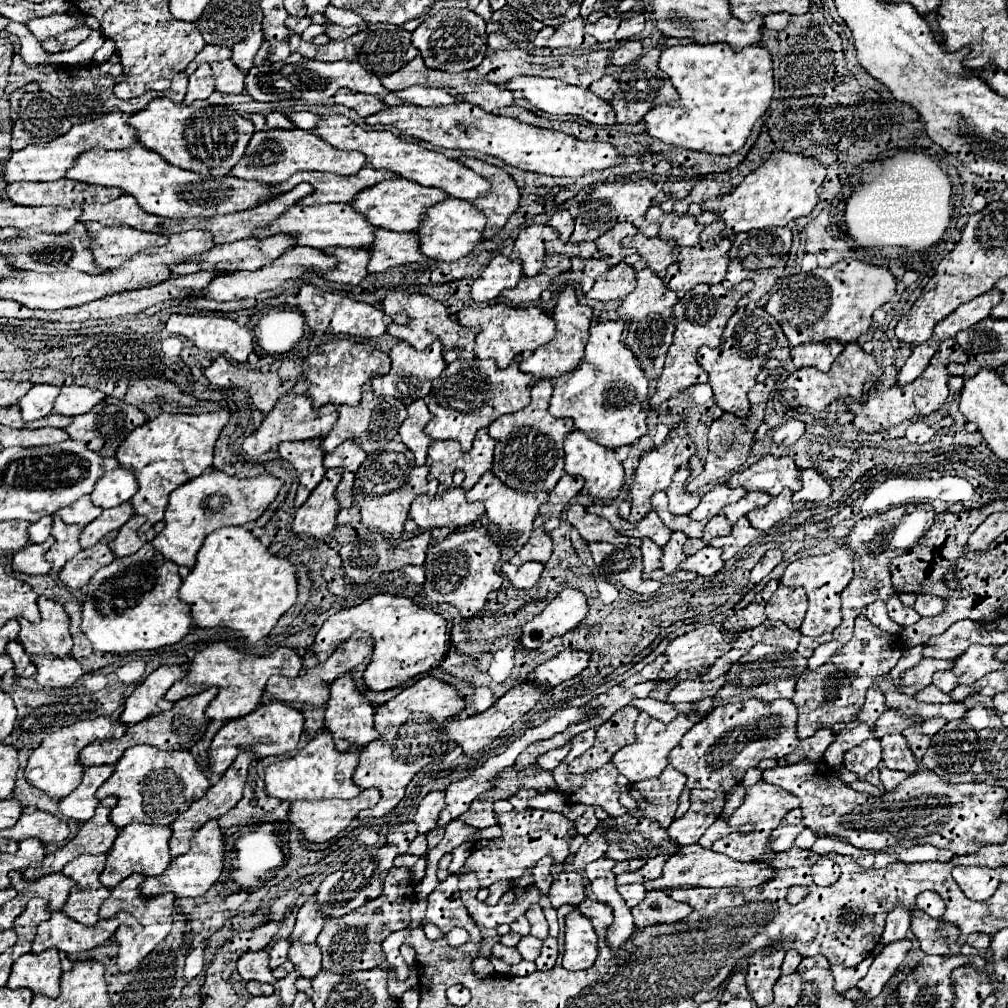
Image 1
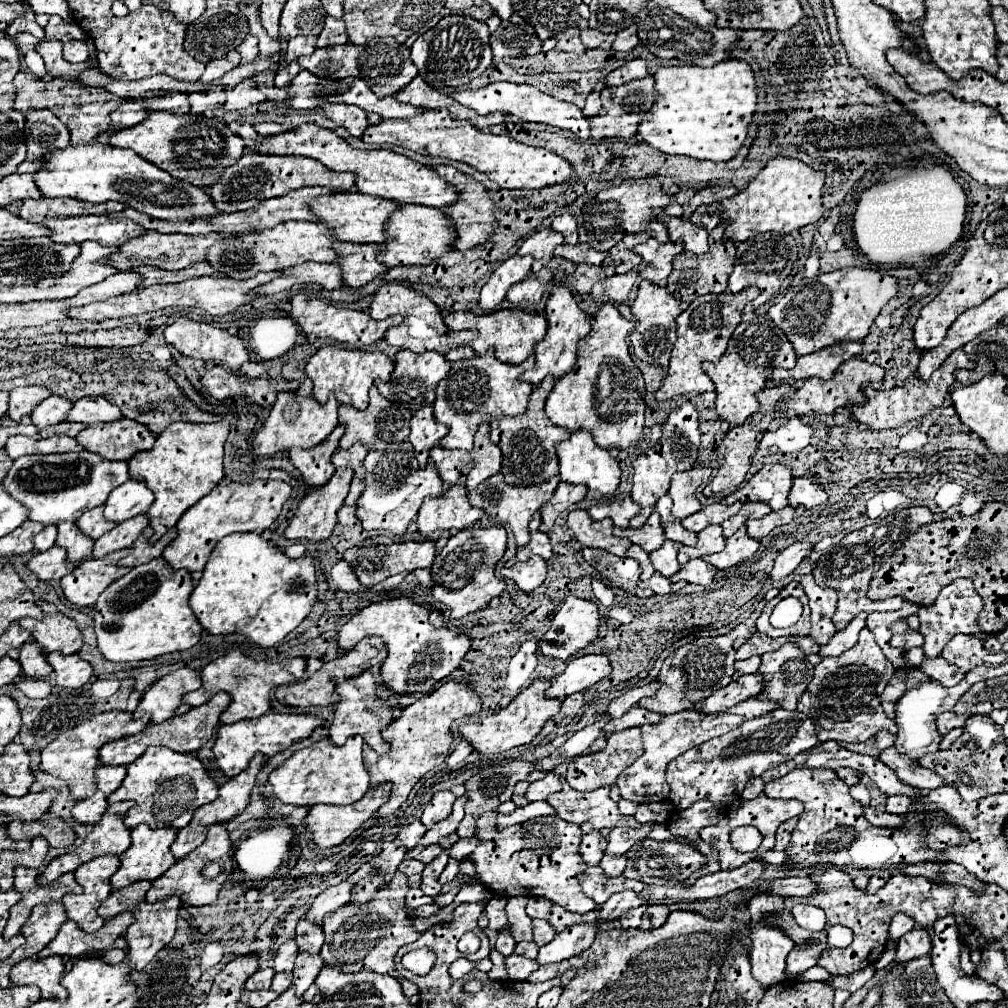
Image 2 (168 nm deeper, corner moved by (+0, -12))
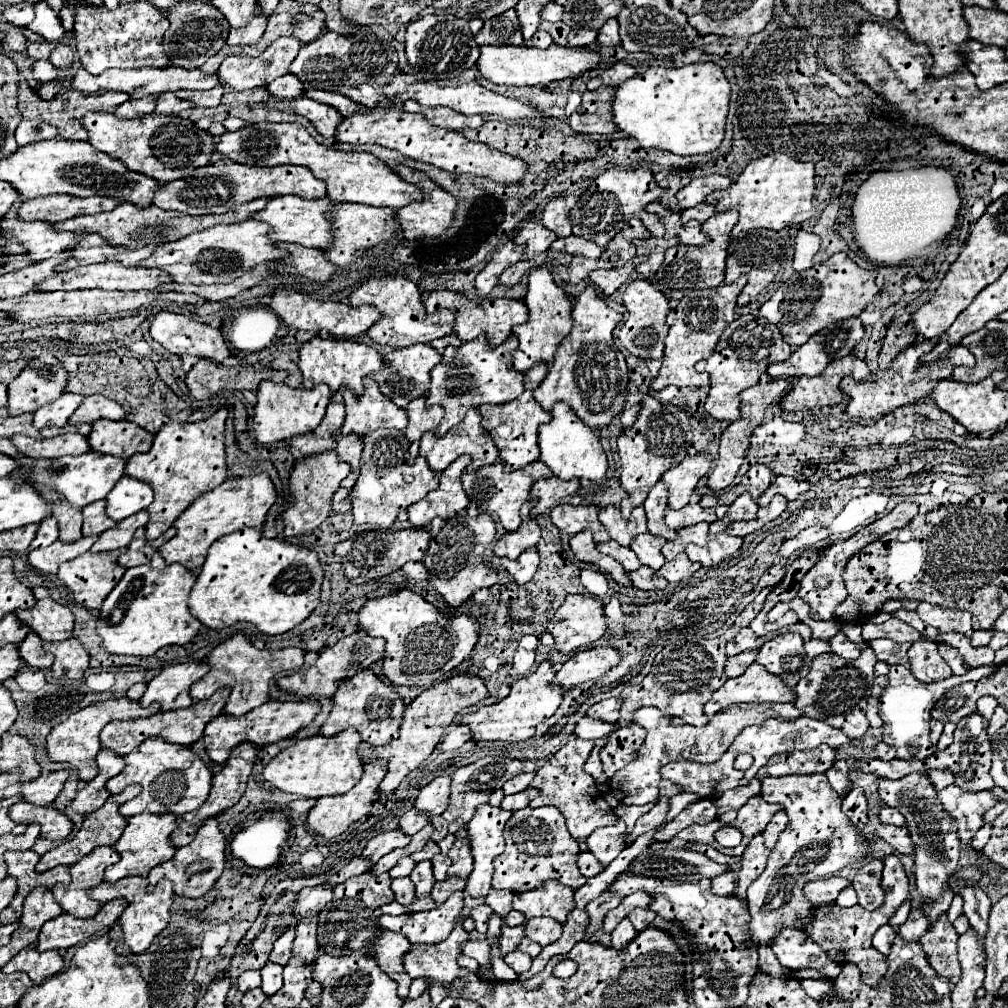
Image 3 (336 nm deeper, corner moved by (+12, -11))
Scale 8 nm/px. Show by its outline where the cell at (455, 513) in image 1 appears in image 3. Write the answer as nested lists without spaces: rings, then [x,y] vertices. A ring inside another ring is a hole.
[[[469,455],[455,459],[441,475],[441,483],[435,491],[429,491],[425,499],[407,507],[409,523],[413,527],[427,527],[435,517],[451,519],[459,511],[467,509],[469,499],[461,487],[461,473],[471,463]]]

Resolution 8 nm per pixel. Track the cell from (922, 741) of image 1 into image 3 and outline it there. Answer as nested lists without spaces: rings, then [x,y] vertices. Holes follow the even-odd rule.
[[[893,665],[889,669],[889,685],[883,689],[881,699],[879,699],[879,717],[883,719],[883,727],[881,727],[881,735],[883,735],[883,743],[891,745],[897,749],[897,757],[901,759],[925,759],[929,757],[935,747],[929,741],[929,721],[931,721],[931,709],[937,703],[937,699],[941,699],[941,695],[945,691],[949,691],[955,685],[967,683],[967,681],[979,681],[983,677],[989,677],[997,671],[997,665],[993,667],[975,667],[969,669],[965,675],[953,675],[949,679],[943,681],[935,681],[935,683],[921,683],[919,679],[915,679],[911,675],[911,671],[905,665]]]

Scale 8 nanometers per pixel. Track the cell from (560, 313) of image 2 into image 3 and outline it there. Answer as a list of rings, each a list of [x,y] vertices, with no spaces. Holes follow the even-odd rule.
[[[541,267],[529,273],[529,291],[525,295],[525,305],[529,307],[529,321],[521,327],[515,327],[513,333],[519,339],[519,349],[513,355],[511,369],[519,373],[527,373],[537,363],[553,363],[555,351],[559,343],[571,333],[573,317],[571,317],[571,303],[561,287],[555,285],[551,273]]]

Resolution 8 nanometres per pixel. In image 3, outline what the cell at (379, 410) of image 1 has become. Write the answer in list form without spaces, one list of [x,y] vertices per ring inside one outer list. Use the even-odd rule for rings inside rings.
[[[365,379],[365,391],[361,397],[355,397],[349,389],[343,393],[345,397],[345,423],[341,427],[341,435],[367,435],[375,429],[405,429],[407,415],[401,407],[397,407],[391,399],[381,395],[377,383],[373,379]]]

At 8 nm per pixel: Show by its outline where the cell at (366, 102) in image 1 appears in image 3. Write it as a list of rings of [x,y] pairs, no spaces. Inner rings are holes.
[[[307,97],[293,99],[293,109],[295,109],[297,115],[303,115],[305,119],[309,119],[311,125],[315,125],[315,129],[325,139],[335,137],[337,135],[337,125],[343,121],[343,115],[335,107],[317,103],[317,101],[307,99]]]

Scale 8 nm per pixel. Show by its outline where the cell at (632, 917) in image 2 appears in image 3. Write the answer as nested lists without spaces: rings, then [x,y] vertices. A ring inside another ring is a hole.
[[[621,919],[621,923],[613,929],[611,937],[613,937],[613,945],[623,947],[623,943],[629,943],[629,939],[633,939],[633,935],[637,935],[633,923],[629,923],[629,919]]]

